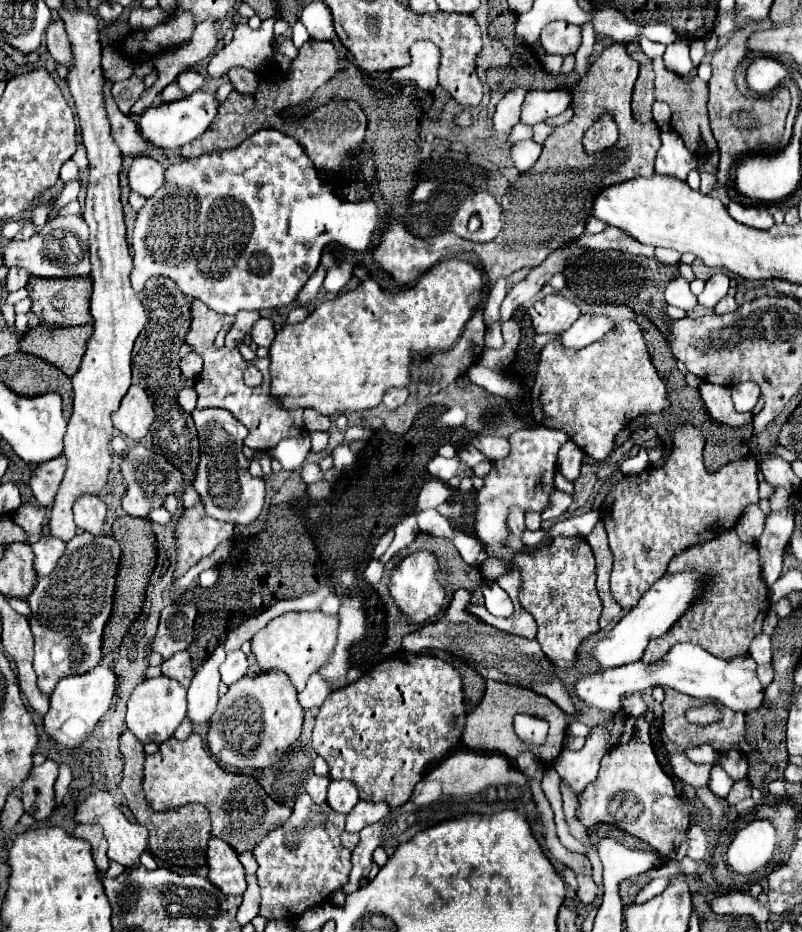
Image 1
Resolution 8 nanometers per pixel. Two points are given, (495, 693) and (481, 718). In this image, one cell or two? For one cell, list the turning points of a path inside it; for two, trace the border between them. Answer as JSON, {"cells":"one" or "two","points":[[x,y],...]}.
{"cells":"one","points":[[489,706]]}

